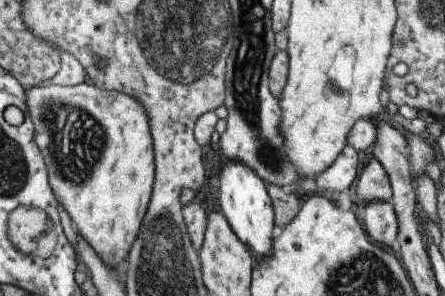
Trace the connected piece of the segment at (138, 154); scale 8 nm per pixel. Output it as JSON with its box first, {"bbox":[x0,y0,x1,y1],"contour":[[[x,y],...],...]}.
{"bbox":[24,81,154,270],"contour":[[[90,81],[75,86],[35,85],[24,91],[26,112],[35,130],[33,140],[49,168],[48,181],[55,200],[67,211],[74,230],[95,250],[101,262],[111,270],[117,269],[120,262],[127,260],[153,192],[154,148],[145,107],[136,98],[103,90]]]}

